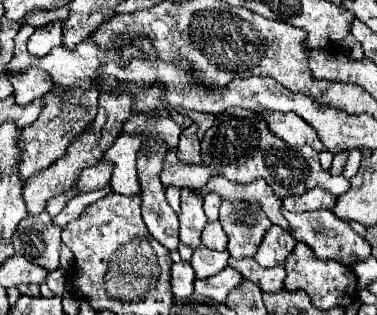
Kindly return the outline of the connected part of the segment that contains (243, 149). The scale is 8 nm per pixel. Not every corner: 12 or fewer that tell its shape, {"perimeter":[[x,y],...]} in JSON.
{"perimeter":[[229,108],[201,140],[203,166],[237,184],[263,178],[279,198],[343,176],[313,148],[291,148],[255,112]]}

